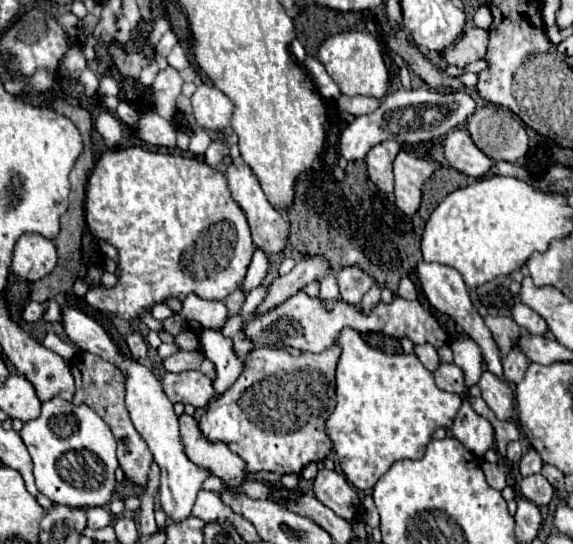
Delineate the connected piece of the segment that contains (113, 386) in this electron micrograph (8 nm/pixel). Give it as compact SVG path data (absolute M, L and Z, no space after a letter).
M78 352L72 362L70 362L70 370L72 376L76 380L76 394L74 394L74 404L86 404L90 406L112 430L116 444L118 444L118 462L126 474L128 480L132 480L134 484L146 486L148 482L148 468L152 464L152 456L150 450L146 448L146 442L142 440L142 436L138 436L136 428L132 426L132 420L126 412L124 406L124 384L122 384L122 372L118 372L118 368L114 368L110 362L102 360L100 356L94 356L90 352Z

